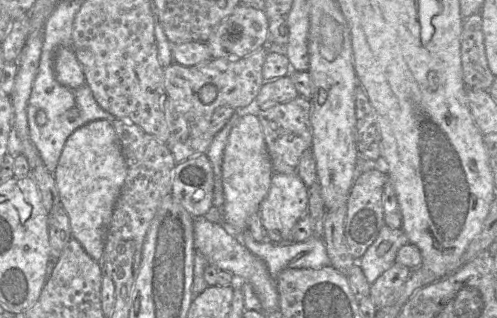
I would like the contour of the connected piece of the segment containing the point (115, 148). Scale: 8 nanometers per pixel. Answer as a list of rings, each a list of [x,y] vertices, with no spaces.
[[[94,120],[76,129],[65,142],[53,176],[60,203],[69,217],[72,238],[100,262],[107,228],[126,178],[126,160],[112,122]]]

